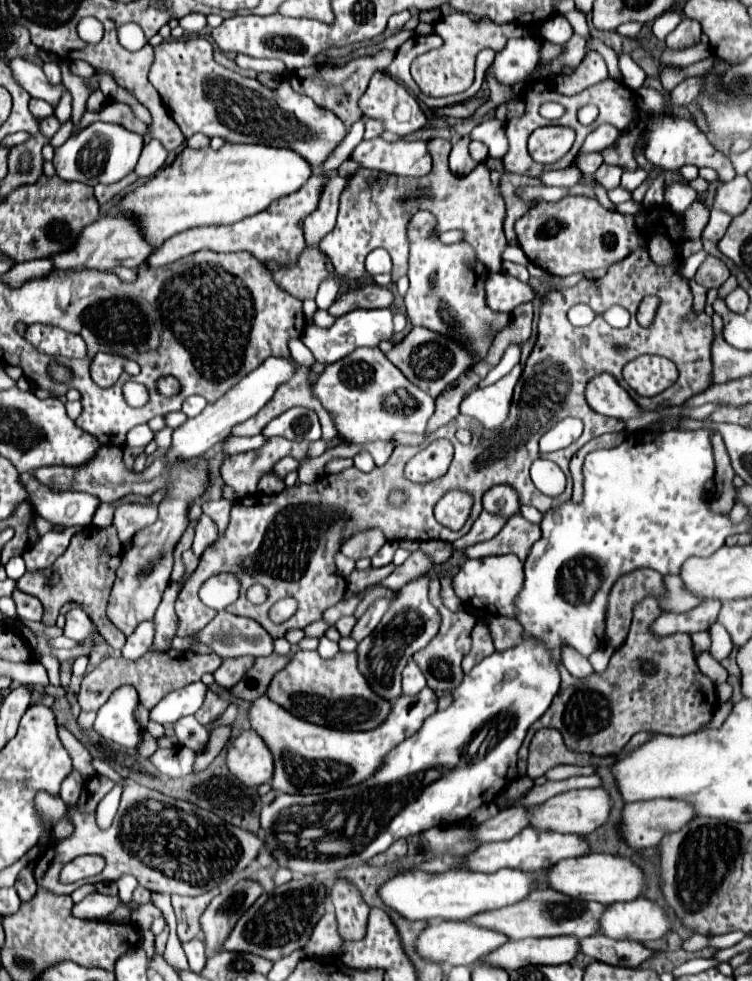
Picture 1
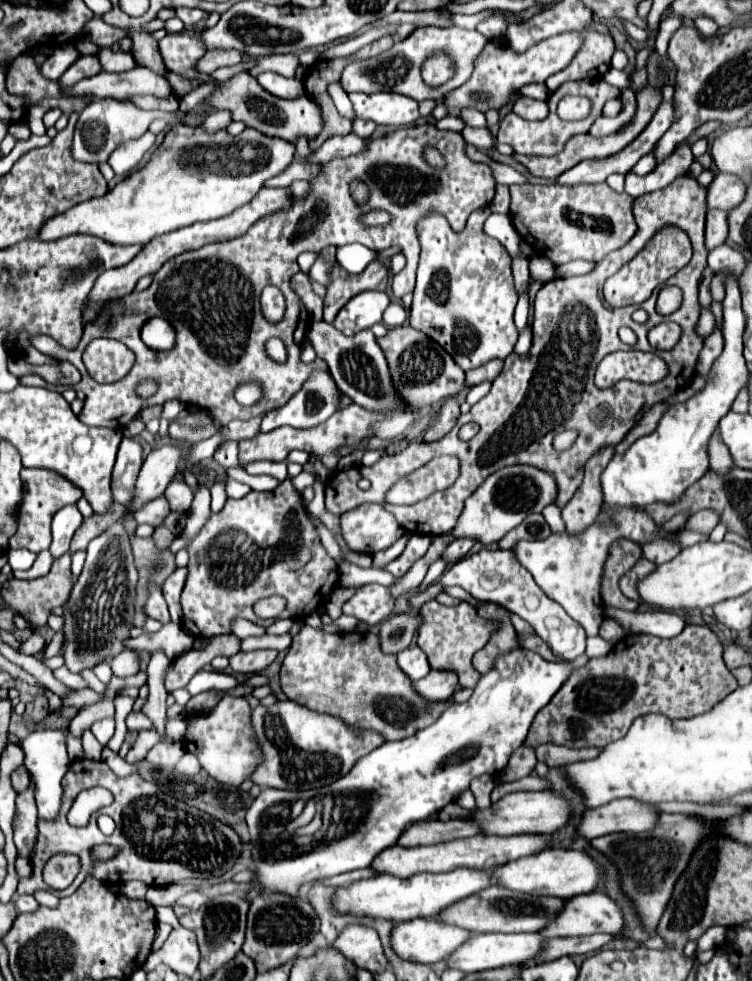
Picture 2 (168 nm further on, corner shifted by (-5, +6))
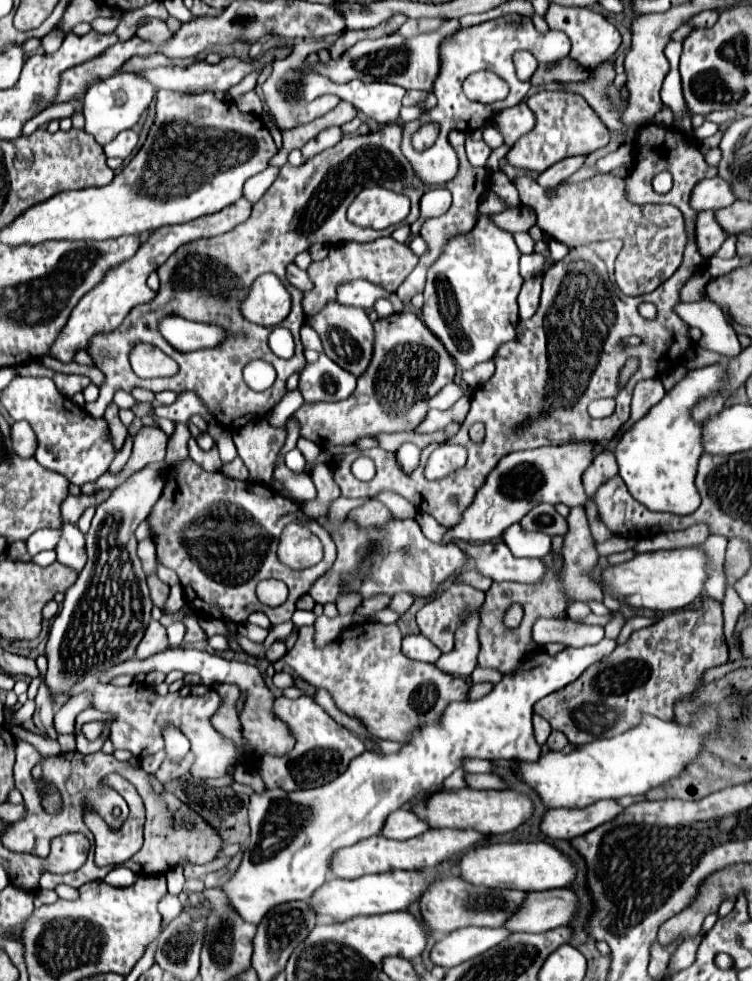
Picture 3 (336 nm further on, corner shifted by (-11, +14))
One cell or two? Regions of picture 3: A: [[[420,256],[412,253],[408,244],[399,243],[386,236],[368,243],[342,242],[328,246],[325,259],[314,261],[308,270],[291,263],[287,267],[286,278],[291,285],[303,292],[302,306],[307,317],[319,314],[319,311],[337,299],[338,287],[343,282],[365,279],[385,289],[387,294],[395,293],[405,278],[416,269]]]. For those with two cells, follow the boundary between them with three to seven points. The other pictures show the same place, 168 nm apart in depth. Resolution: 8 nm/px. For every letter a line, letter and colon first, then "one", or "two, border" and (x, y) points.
A: two, border (307, 270), (306, 272), (313, 286), (309, 291), (304, 292)

